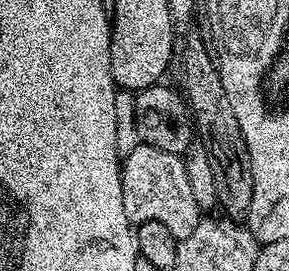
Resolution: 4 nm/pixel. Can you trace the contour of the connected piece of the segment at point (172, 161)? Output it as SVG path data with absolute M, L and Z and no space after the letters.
M139 142L138 147L121 160L121 164L124 213L130 224L160 221L160 225L165 225L172 232L172 237L183 239L190 236L198 224L200 208L196 197L192 197L185 162L172 153L164 153L164 149Z

